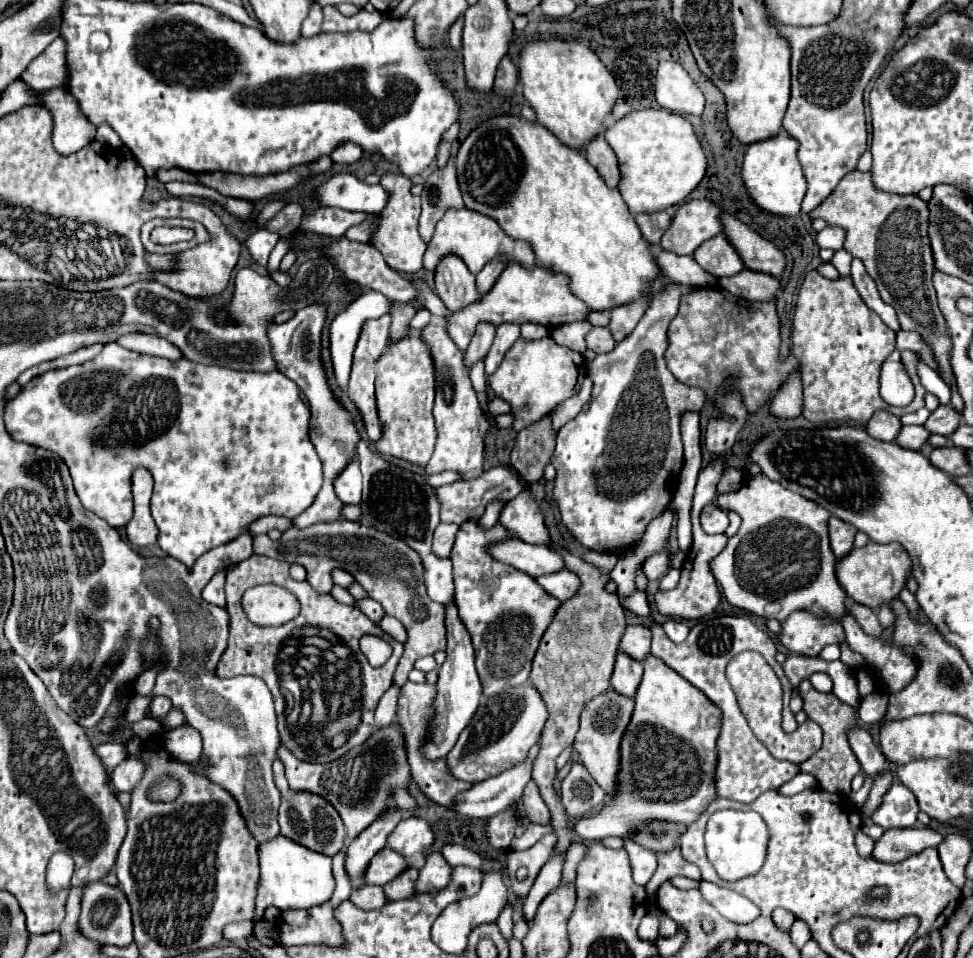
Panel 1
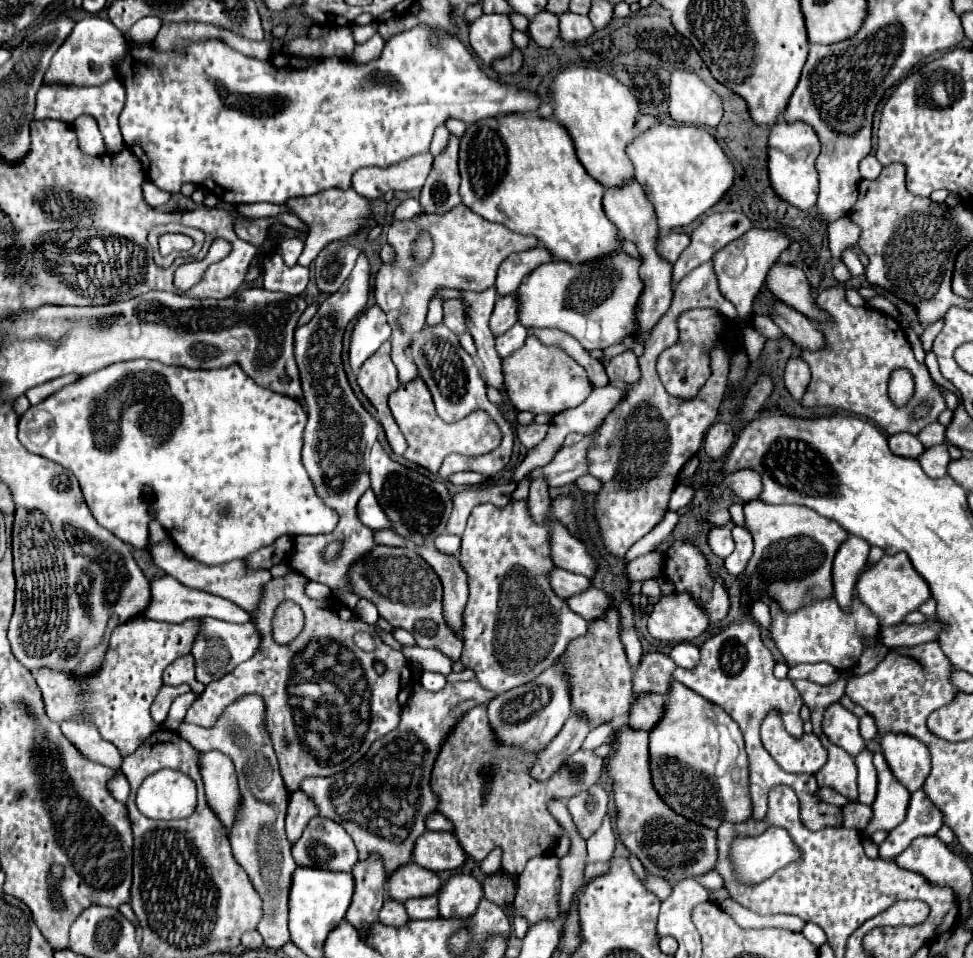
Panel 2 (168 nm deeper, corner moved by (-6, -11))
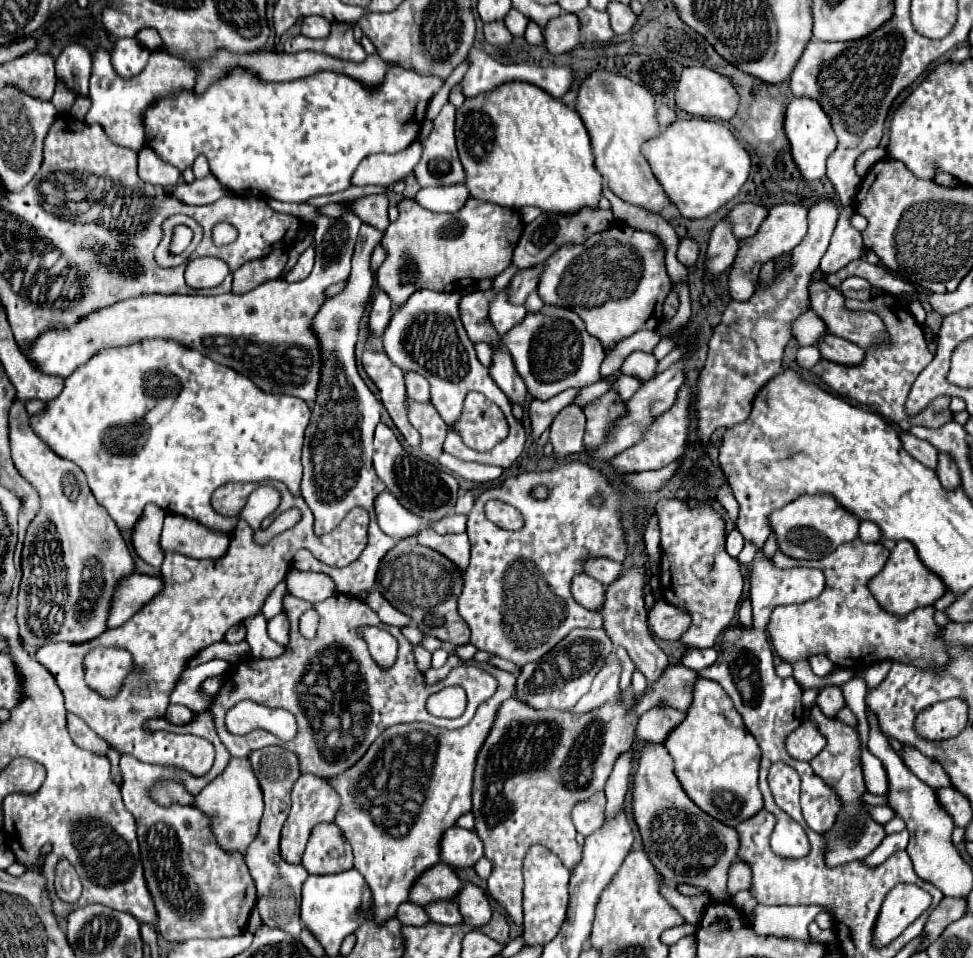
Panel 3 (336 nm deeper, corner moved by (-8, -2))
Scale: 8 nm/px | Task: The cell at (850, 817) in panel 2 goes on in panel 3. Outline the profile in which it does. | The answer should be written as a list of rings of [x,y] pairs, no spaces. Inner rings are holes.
[[[866,805],[868,807],[868,811],[870,811],[870,815],[878,821],[878,823],[888,823],[890,819],[894,819],[896,817],[896,813],[894,813],[894,809],[892,807],[888,807],[888,805],[882,805],[882,807],[872,807],[872,805]]]

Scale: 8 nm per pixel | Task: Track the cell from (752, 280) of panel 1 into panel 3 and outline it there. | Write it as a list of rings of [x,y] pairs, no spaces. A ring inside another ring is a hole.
[[[826,335],[826,339],[822,339],[822,343],[818,343],[818,349],[822,351],[822,357],[838,363],[838,365],[860,365],[864,363],[864,355],[866,351],[854,343],[848,343],[842,337],[836,335]]]

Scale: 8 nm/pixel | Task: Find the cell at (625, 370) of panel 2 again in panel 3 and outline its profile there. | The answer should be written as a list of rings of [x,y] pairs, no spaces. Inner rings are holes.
[[[636,351],[630,357],[626,357],[626,361],[622,365],[622,373],[638,377],[640,381],[646,383],[646,381],[650,381],[650,379],[656,377],[656,367],[658,367],[658,361],[654,359],[652,353]]]

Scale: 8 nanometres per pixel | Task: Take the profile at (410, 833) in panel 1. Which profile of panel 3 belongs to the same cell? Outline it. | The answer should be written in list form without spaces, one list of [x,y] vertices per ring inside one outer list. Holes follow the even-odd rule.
[[[452,827],[442,839],[442,861],[450,867],[474,867],[484,855],[484,845],[474,831]]]

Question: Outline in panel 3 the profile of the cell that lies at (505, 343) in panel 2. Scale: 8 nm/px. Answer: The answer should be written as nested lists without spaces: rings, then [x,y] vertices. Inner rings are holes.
[[[508,289],[498,291],[498,295],[490,301],[490,321],[494,323],[494,329],[504,335],[510,331],[516,323],[520,323],[526,315],[524,305],[514,305],[508,301]]]

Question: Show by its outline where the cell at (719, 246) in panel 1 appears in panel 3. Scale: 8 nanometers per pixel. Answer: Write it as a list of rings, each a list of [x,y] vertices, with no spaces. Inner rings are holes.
[[[782,203],[770,209],[766,223],[760,227],[758,235],[750,237],[750,247],[742,251],[742,255],[736,255],[736,261],[732,265],[732,271],[728,275],[730,293],[736,301],[748,301],[754,295],[754,285],[750,283],[750,275],[758,275],[762,263],[774,259],[774,255],[782,255],[786,251],[792,251],[806,235],[808,231],[808,209],[796,203]]]

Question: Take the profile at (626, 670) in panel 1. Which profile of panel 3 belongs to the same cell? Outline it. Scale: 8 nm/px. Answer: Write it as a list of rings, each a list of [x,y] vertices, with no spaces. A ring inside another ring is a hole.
[[[650,709],[646,711],[636,727],[636,737],[646,743],[664,743],[666,737],[678,723],[684,721],[684,713],[674,709]]]

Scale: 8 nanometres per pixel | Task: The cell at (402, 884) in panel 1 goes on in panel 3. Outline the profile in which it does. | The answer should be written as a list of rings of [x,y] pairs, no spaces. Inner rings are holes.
[[[436,903],[434,907],[426,907],[426,913],[434,923],[440,925],[458,925],[462,923],[462,915],[456,903]]]

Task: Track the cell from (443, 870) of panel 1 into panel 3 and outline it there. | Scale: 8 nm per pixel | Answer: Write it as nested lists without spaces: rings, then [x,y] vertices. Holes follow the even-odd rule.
[[[466,883],[462,887],[462,891],[458,893],[456,903],[458,903],[458,907],[462,911],[462,917],[468,925],[482,927],[482,925],[490,923],[490,917],[492,917],[490,901],[488,901],[486,893],[482,893],[480,887],[476,887],[472,883]]]

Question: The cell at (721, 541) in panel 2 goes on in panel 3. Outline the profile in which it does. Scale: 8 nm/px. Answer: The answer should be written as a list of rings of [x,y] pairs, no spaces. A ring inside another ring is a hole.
[[[738,529],[730,531],[728,537],[726,537],[726,551],[728,551],[732,557],[738,557],[740,551],[742,551],[742,547],[744,547],[744,539],[742,539],[740,531],[738,531]]]

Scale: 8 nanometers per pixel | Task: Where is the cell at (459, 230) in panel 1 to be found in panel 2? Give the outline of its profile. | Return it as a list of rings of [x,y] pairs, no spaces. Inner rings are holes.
[[[460,204],[446,214],[422,214],[414,220],[396,220],[388,230],[388,244],[396,248],[396,264],[382,266],[376,276],[376,302],[388,316],[388,324],[392,328],[392,362],[398,368],[400,382],[412,380],[416,372],[416,364],[406,356],[416,332],[424,328],[424,318],[428,312],[428,302],[434,296],[436,288],[456,288],[456,290],[486,290],[496,282],[496,270],[504,256],[514,252],[524,252],[528,248],[536,248],[538,240],[534,236],[520,236],[516,232],[508,232],[508,228],[488,222],[482,216],[474,214],[468,206]],[[420,230],[428,230],[434,240],[434,252],[430,260],[424,264],[416,264],[410,258],[412,244]]]

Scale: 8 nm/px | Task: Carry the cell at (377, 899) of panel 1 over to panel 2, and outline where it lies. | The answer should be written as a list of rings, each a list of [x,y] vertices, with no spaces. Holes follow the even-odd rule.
[[[386,898],[378,918],[380,918],[382,924],[388,924],[388,926],[402,926],[402,924],[406,924],[408,914],[406,914],[406,910],[404,910],[404,904],[400,904],[400,902],[392,900],[392,898]]]

